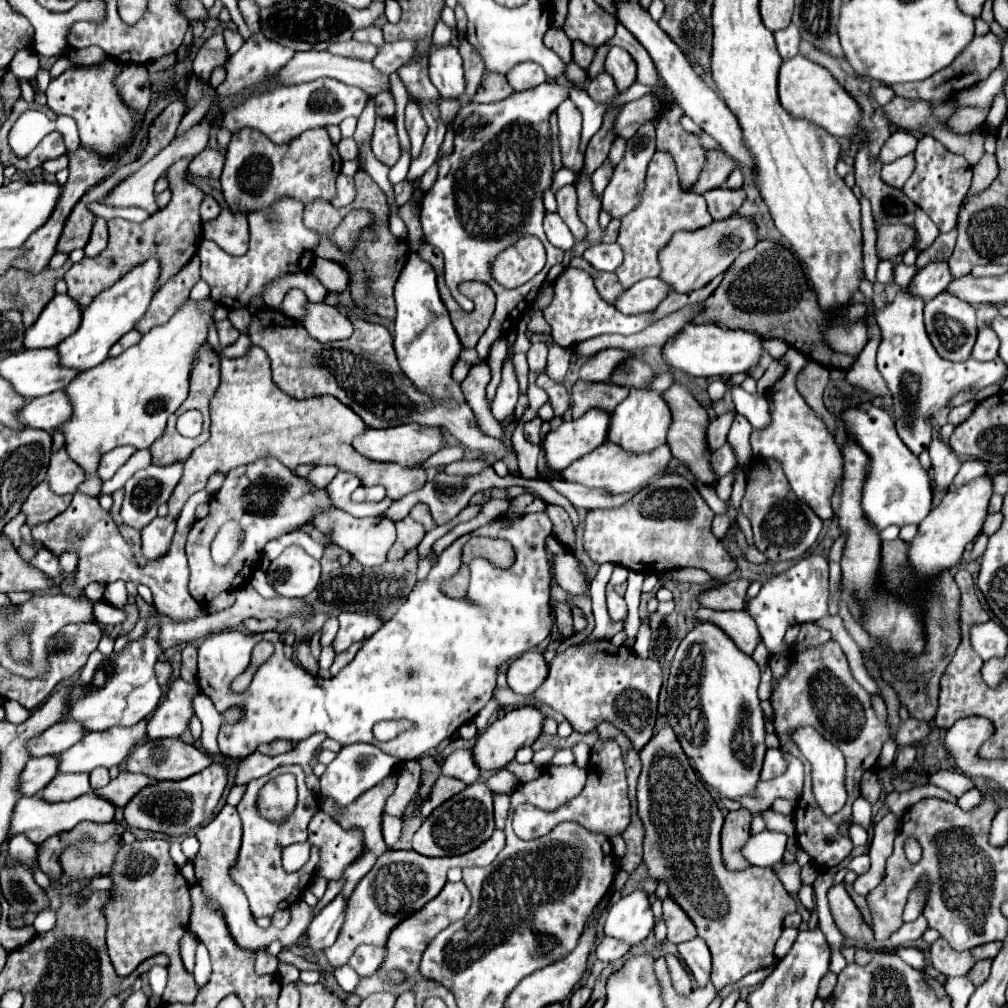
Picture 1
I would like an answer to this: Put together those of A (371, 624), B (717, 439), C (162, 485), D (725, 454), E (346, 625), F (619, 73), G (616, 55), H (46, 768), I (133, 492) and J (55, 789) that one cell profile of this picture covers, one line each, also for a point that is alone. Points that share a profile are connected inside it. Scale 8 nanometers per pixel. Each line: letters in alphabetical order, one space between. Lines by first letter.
A E
B
C I
D
F G
H
J

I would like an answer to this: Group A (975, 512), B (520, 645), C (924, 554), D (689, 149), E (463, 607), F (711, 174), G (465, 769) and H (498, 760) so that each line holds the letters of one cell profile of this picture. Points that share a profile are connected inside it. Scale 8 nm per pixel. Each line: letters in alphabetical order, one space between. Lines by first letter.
A C
B E
D
F
G
H

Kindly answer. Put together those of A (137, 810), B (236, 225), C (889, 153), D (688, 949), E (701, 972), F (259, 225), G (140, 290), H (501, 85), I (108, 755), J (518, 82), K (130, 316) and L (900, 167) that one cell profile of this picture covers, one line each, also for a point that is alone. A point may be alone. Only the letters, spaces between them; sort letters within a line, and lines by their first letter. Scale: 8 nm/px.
A
B
C
D E
F
G K
H
I
J
L

